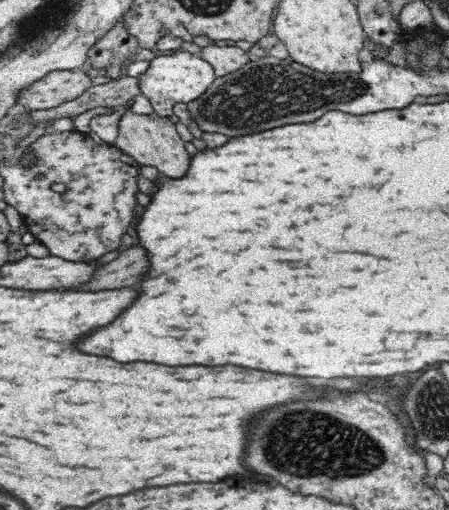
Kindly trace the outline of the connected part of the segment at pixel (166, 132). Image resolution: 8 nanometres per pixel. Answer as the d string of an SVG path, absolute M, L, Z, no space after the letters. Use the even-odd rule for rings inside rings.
M128 110L118 120L118 131L113 143L116 148L136 159L141 165L154 166L158 172L170 178L180 178L190 166L190 154L186 152L184 140L178 135L174 122L156 114L136 114Z

